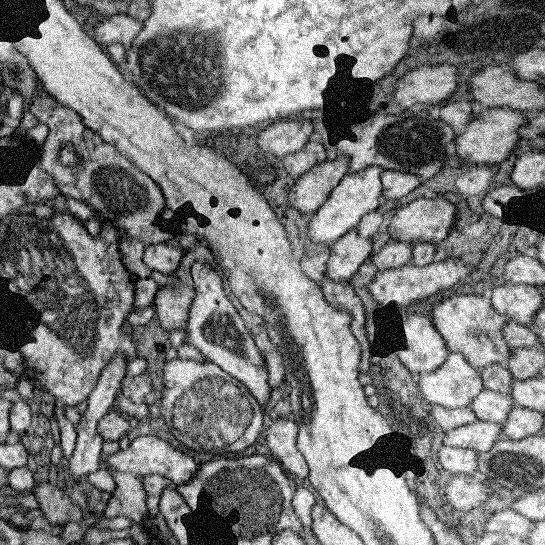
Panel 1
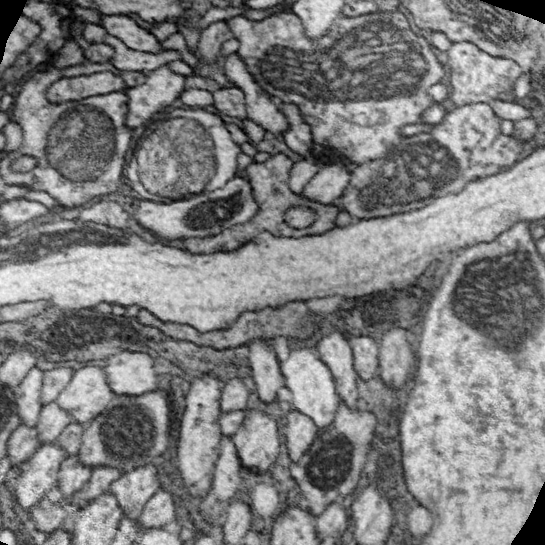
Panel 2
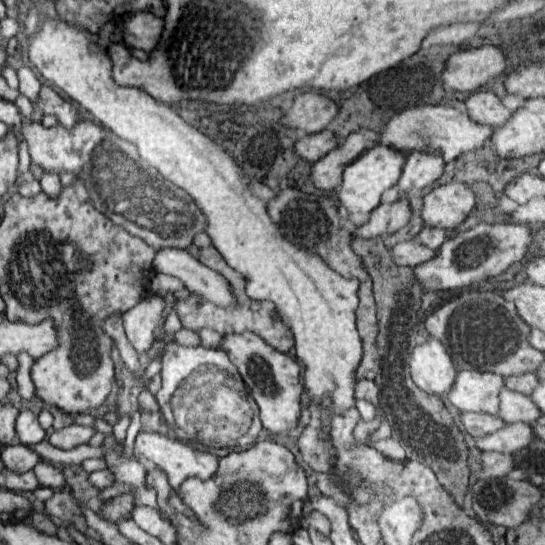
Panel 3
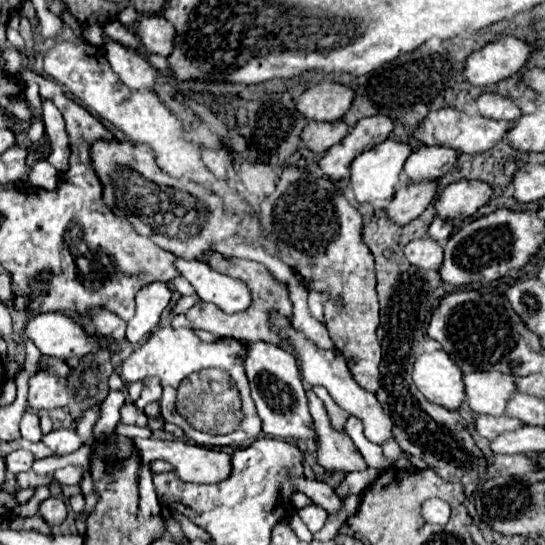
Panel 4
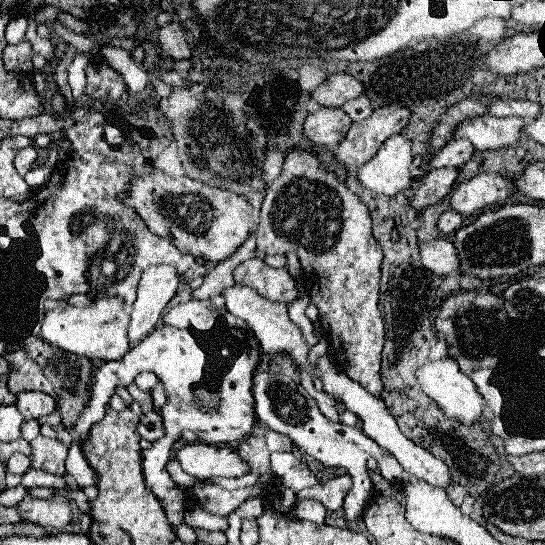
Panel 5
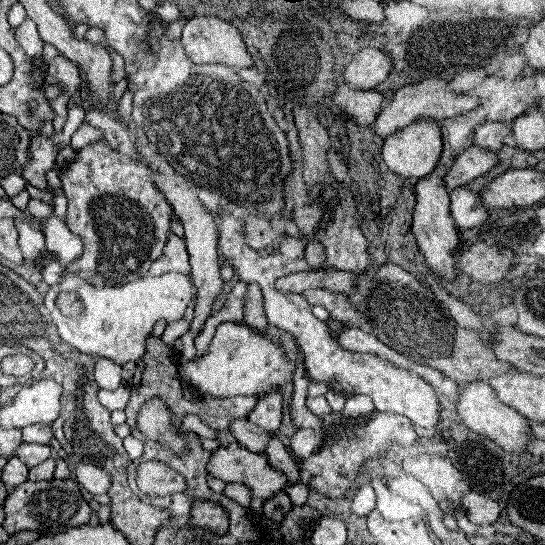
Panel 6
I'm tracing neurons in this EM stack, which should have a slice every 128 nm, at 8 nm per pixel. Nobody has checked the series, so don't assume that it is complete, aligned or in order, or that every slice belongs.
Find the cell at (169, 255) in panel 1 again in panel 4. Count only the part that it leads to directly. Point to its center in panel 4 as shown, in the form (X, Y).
(233, 296)

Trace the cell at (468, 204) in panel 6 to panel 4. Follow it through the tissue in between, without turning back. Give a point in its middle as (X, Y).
(440, 230)

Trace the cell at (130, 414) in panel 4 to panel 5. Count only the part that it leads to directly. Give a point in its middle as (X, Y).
(147, 403)

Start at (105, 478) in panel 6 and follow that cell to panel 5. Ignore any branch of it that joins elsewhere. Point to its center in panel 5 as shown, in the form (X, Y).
(77, 466)

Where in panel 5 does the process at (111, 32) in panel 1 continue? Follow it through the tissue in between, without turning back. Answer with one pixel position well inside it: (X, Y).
(173, 43)

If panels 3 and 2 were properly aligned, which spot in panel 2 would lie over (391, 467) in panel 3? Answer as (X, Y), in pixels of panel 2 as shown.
(46, 295)

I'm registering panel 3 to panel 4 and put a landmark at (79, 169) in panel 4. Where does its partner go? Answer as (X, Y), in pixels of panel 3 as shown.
(79, 169)

